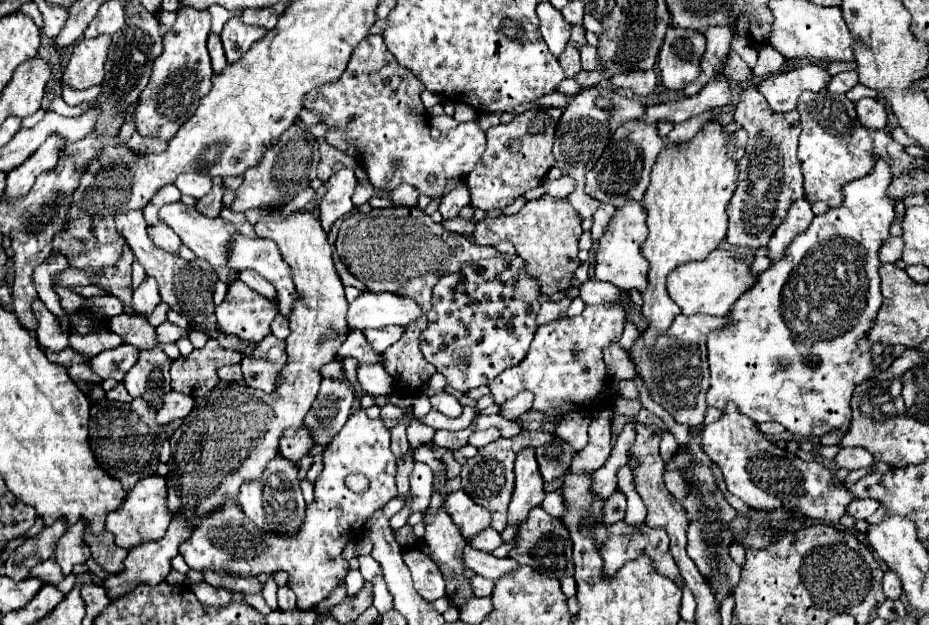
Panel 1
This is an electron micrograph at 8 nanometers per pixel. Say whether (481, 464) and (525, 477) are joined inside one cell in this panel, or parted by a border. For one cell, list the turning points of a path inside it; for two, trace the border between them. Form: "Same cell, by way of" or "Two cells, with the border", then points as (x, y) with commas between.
Two cells, with the border (509, 524), (507, 516), (509, 504), (512, 498), (512, 493), (515, 489), (514, 467), (517, 454)

